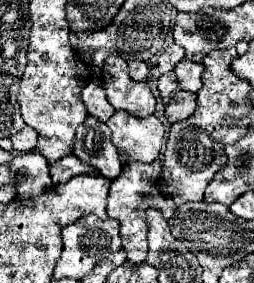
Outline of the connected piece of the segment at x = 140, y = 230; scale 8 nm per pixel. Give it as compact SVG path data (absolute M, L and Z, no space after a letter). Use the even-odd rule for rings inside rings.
M155 160L149 164L133 162L127 164L121 172L119 178L115 178L111 182L111 190L109 190L109 202L107 202L107 214L109 218L117 218L121 222L121 242L123 242L123 250L127 254L127 260L133 264L145 262L147 256L147 222L143 218L143 212L139 208L149 208L149 206L157 206L163 216L167 220L171 218L171 214L175 212L175 202L169 198L165 182L163 182L162 168L159 160ZM147 194L151 196L151 202L143 200L141 196Z

